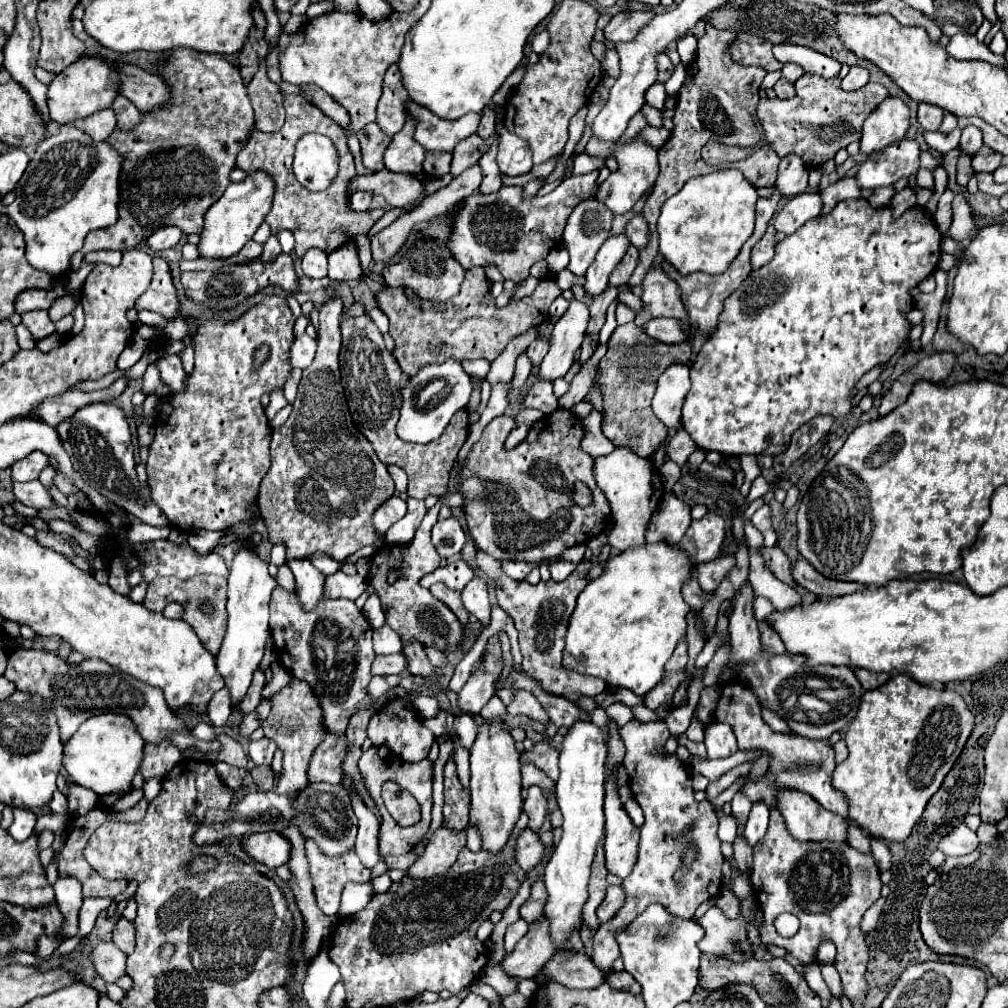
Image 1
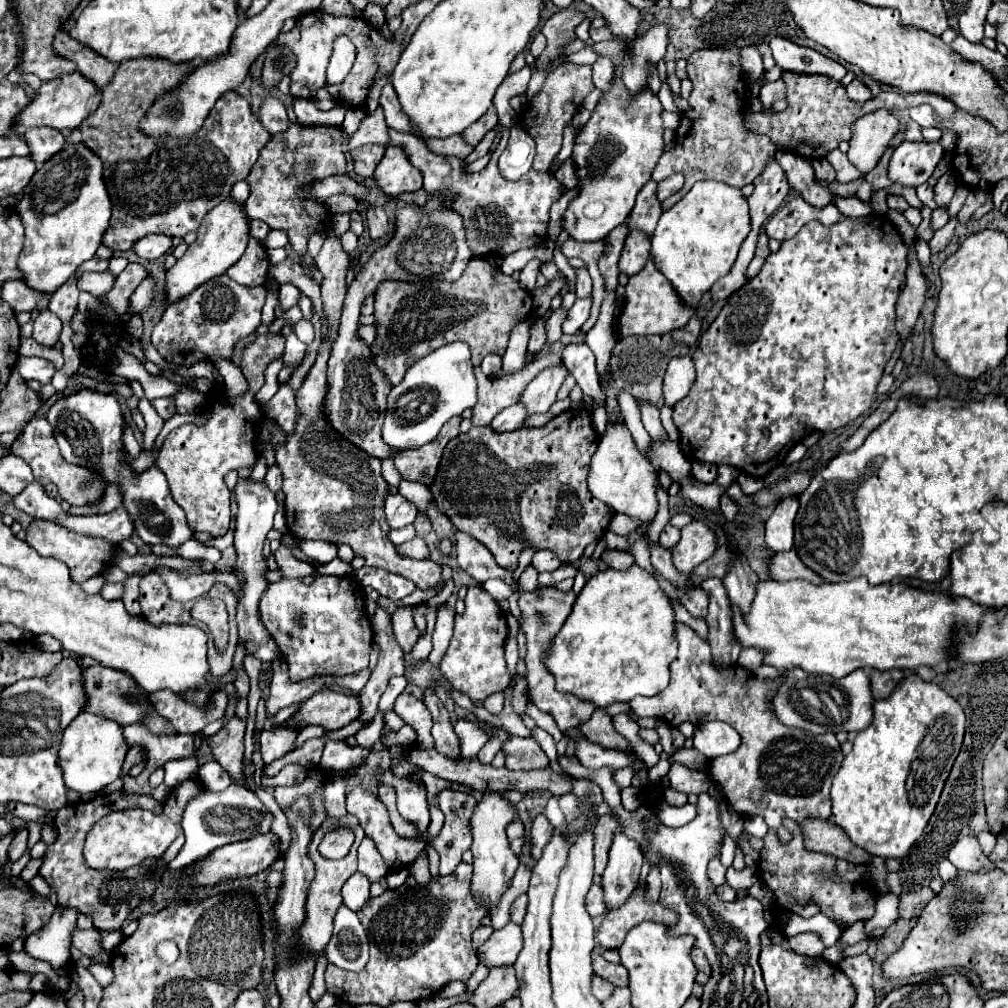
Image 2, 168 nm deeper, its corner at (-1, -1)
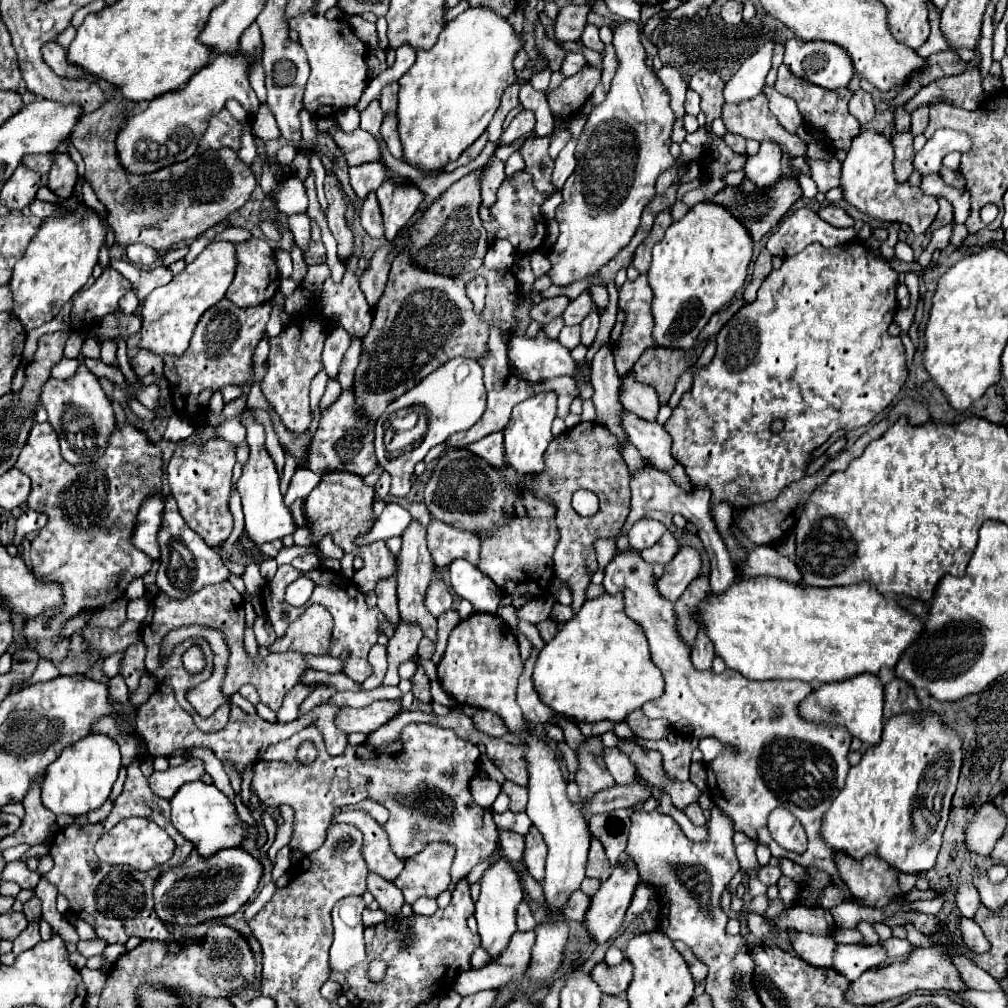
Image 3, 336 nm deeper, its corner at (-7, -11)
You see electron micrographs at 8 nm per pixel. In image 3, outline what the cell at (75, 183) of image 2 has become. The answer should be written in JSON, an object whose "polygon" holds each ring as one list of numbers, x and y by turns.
{"polygon":[[84,204,78,210,64,218,48,218,38,236,30,242,22,260,16,262,8,288,14,296,12,314,22,322,26,330,38,328,50,322,62,306,84,288,88,278,92,276,92,268,98,262,98,252,104,244,106,228,100,222,98,214,86,208]]}

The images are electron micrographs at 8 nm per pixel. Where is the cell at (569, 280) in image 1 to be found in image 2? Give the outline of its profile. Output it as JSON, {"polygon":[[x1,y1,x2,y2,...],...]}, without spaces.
{"polygon":[[532,260,528,262,522,270,520,270,520,288,526,290,526,292,534,292,538,286,536,286,536,272,540,268,540,262,538,260]]}

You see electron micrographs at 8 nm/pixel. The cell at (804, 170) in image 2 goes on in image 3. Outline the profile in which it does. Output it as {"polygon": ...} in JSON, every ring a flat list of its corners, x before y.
{"polygon":[[836,206,820,208,818,216,820,216,822,220,826,220,828,224,836,226,836,228,850,228,850,226,854,226,854,220,852,220,842,208,836,208]]}

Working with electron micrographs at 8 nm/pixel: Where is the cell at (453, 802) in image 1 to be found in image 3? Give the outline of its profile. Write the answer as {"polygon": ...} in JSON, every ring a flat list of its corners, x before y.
{"polygon":[[420,664,416,674,410,678,410,682,412,682,412,694,422,702,430,702,430,680]]}

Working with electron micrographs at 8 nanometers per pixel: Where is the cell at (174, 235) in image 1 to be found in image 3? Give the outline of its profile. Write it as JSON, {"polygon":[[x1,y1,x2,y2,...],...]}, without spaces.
{"polygon":[[130,244,126,246,126,256,136,266,152,266,158,262,158,252,144,244]]}

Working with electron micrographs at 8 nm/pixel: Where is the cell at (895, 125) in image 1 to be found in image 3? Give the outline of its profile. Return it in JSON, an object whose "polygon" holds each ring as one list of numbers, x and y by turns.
{"polygon":[[874,130,860,132,852,140,848,156,842,162,842,170,840,170,842,198,848,204,852,204,856,210,872,216,878,222,908,224,914,234,924,234,926,228,936,218,938,200,936,196,926,196,920,188,912,188,908,180,898,182,892,160,894,160,894,150,886,136]]}

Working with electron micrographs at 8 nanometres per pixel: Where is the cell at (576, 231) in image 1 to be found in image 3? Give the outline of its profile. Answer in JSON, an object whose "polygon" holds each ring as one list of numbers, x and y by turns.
{"polygon":[[592,312,584,322,582,322,582,342,586,348,592,346,594,338,596,338,596,332,598,332,598,322,600,322,600,314,598,312]]}

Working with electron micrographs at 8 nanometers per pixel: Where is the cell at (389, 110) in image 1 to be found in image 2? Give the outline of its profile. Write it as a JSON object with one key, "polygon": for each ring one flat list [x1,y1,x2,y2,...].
{"polygon":[[376,108,372,114,368,114,358,132,350,138,348,148,358,148,358,146,366,146,366,144,388,144,388,124,384,120,384,110]]}

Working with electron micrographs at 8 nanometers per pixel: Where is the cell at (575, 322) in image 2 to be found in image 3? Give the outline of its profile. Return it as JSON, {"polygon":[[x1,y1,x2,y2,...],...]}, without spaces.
{"polygon":[[564,326,564,328,560,330,558,340,560,340,560,344,562,344,564,348,568,348,568,350,576,348,576,346,580,344,580,326]]}

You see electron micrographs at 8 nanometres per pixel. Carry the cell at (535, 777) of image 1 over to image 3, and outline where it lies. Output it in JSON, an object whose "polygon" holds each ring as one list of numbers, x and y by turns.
{"polygon":[[592,838,590,842,590,854,588,854,588,866,586,866,586,876,588,878,598,878,598,880,608,880,612,874,612,864,606,860,602,844]]}

